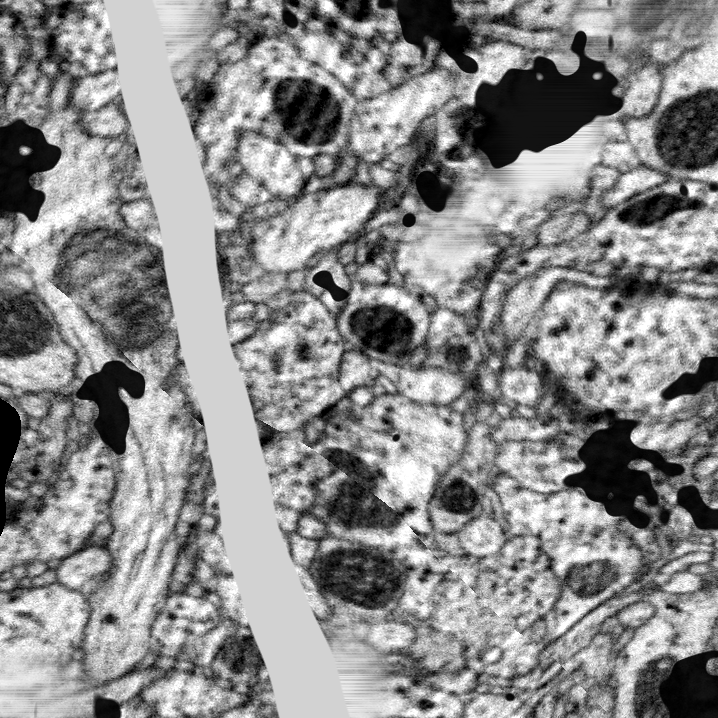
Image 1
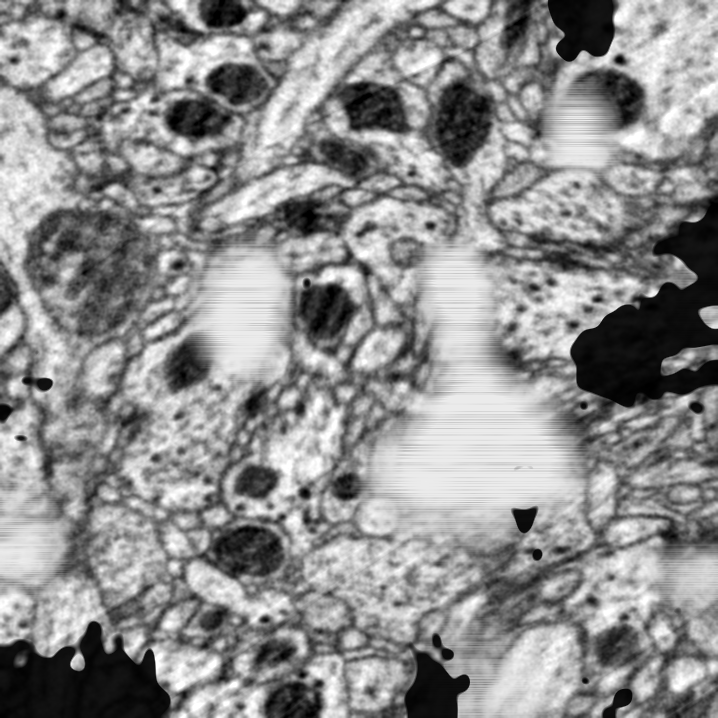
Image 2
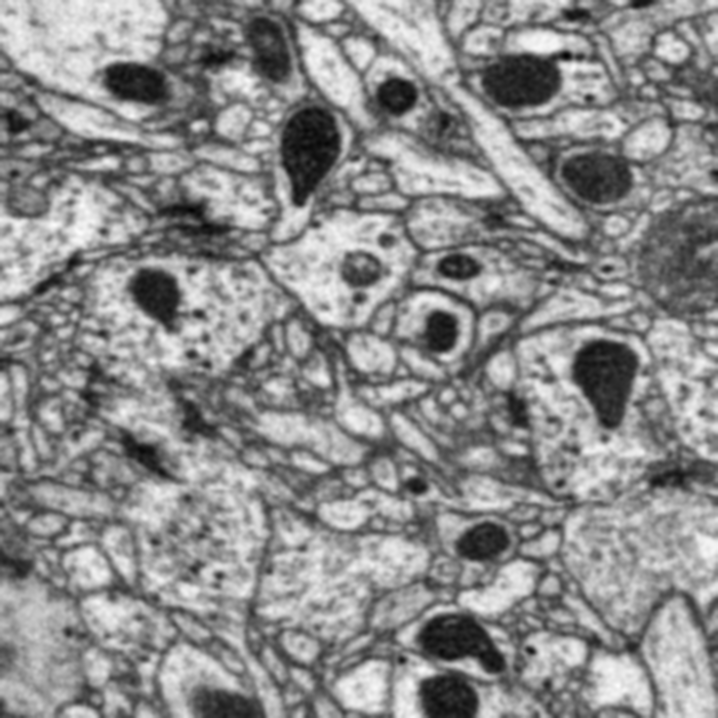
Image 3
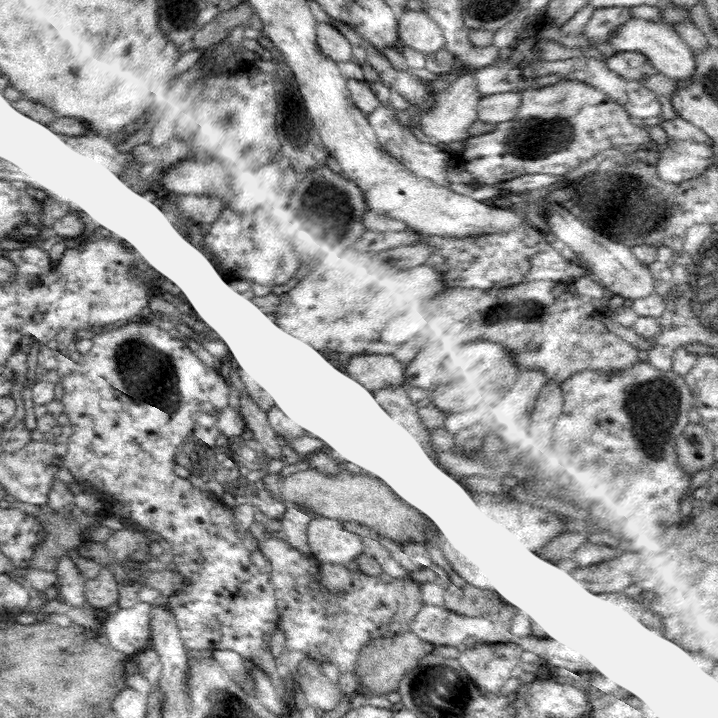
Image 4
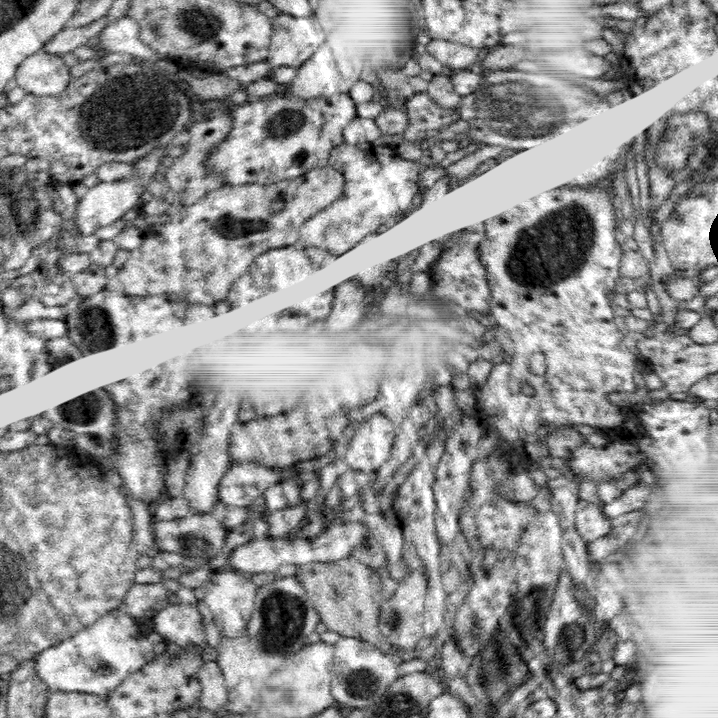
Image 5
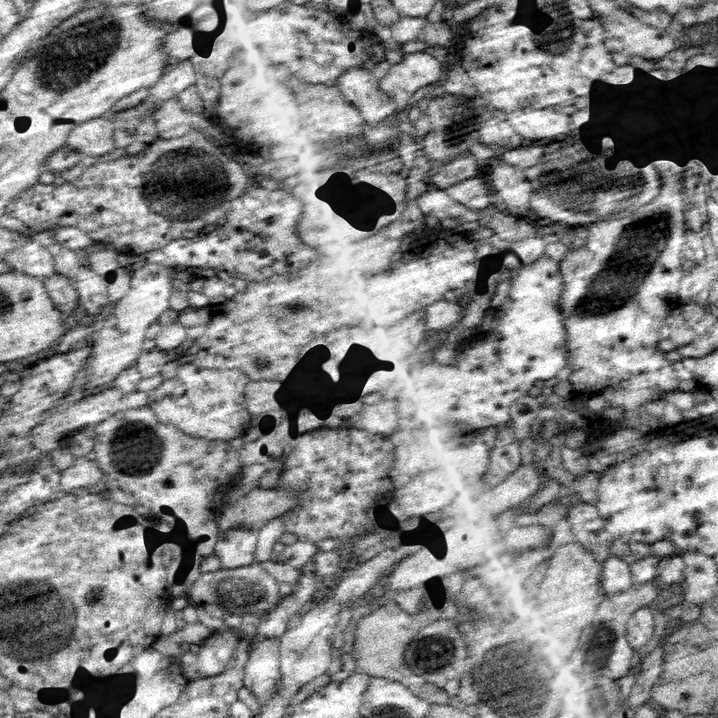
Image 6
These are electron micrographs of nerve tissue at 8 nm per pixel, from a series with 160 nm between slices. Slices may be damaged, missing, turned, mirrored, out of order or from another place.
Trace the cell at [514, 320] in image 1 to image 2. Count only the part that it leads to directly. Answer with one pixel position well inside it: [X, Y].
[467, 135]

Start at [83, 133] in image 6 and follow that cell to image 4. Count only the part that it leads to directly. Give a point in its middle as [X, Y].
[682, 159]

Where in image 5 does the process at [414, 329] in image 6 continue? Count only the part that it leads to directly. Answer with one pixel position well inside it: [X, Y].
[349, 308]

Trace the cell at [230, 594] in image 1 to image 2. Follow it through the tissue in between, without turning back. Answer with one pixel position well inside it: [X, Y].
[268, 607]

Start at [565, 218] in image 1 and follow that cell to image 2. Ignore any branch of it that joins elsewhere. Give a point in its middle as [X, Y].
[526, 173]

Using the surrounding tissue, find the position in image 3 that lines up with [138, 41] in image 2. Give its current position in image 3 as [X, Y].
[630, 33]

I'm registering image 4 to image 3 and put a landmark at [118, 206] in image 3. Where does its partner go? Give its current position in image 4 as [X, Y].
[113, 285]

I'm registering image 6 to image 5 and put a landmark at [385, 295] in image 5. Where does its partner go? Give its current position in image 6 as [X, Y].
[435, 356]

